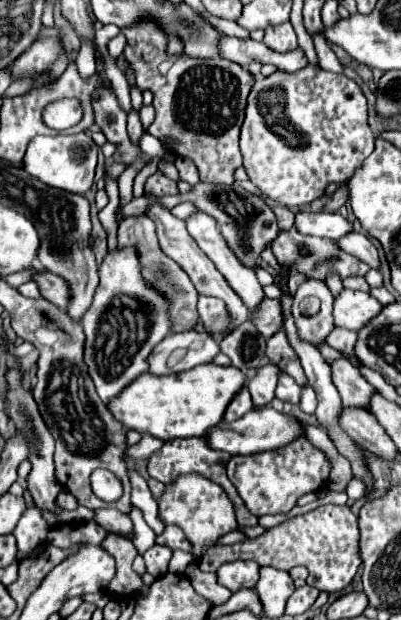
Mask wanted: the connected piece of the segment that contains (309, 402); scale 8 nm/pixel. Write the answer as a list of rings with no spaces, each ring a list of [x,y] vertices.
[[[303,389],[303,395],[301,395],[301,403],[299,403],[301,411],[307,413],[307,415],[313,415],[315,409],[317,409],[317,399],[315,399],[315,393],[313,389]]]

